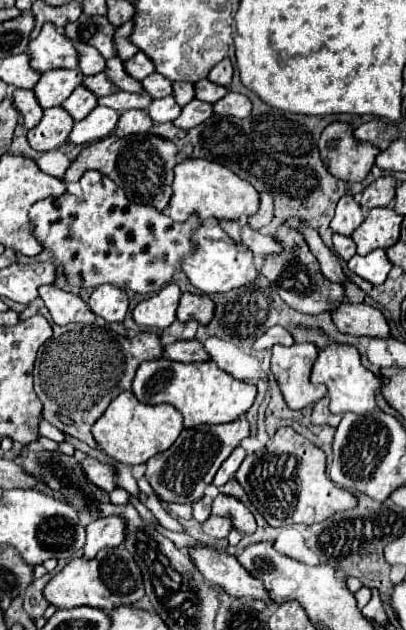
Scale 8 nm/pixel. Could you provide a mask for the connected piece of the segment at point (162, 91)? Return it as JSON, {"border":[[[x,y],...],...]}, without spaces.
{"border":[[[149,74],[147,78],[143,78],[143,88],[151,98],[163,98],[171,94],[171,82],[167,78],[163,78],[161,74]]]}

